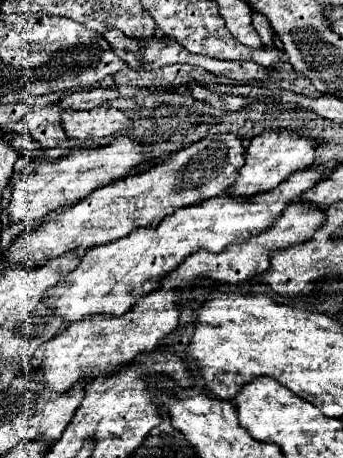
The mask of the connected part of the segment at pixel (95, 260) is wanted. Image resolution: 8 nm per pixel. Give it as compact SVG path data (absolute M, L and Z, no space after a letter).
M299 170L275 190L257 194L255 198L231 198L229 194L221 194L201 202L199 206L179 208L157 228L139 228L121 240L95 246L87 250L79 266L67 274L67 278L63 278L63 282L59 282L51 294L47 294L47 306L51 306L57 316L65 318L65 324L93 314L121 316L135 304L135 300L153 292L161 278L175 270L191 252L197 252L199 248L221 252L231 242L247 240L267 230L267 226L279 218L279 212L283 212L287 204L297 200L325 174L327 172L319 170Z

